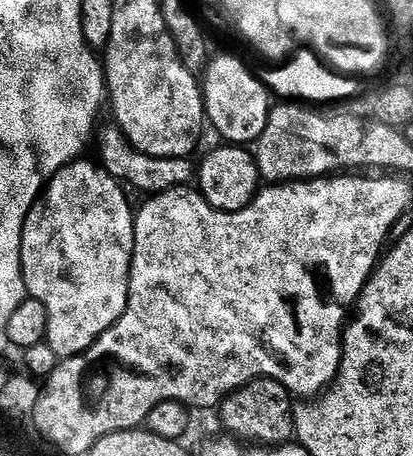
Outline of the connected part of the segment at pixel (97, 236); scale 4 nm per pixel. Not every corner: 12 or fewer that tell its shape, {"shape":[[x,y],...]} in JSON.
{"shape":[[96,162],[49,180],[21,272],[82,355],[129,300],[134,208]]}

